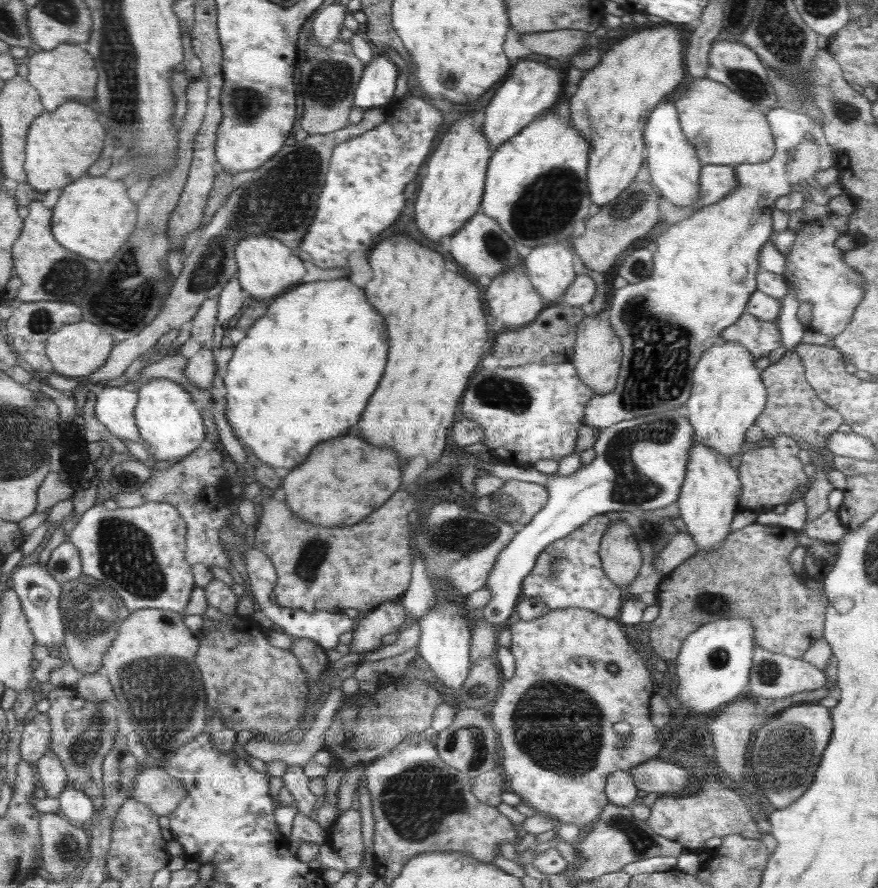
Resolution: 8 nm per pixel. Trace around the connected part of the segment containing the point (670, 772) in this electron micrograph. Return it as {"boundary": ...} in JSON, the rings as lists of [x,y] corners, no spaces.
{"boundary":[[[650,760],[628,770],[634,784],[659,796],[680,792],[690,786],[690,772],[676,763]]]}

